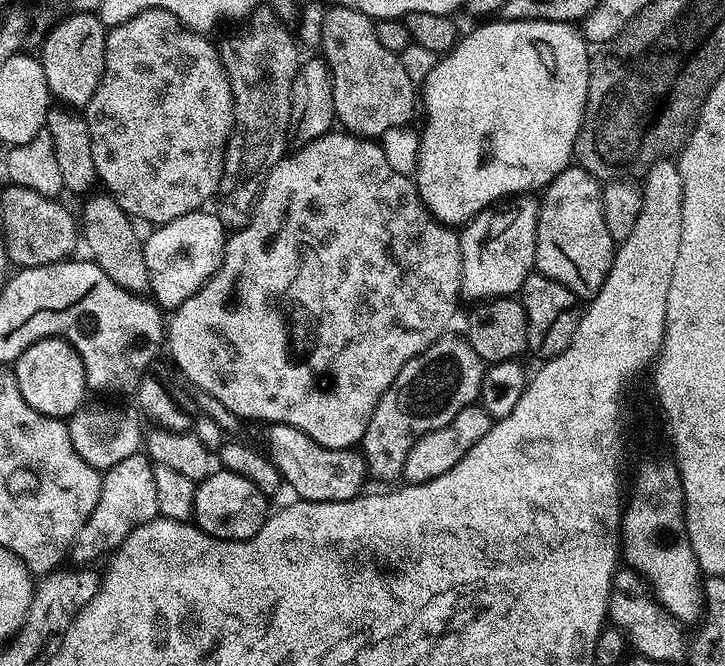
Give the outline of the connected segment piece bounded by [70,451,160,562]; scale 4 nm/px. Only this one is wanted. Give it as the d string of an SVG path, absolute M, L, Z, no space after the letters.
M143 451L129 456L121 456L114 467L107 469L100 477L100 493L98 506L90 514L90 518L80 526L76 535L76 543L70 549L71 559L92 562L107 557L120 547L120 543L127 538L138 526L157 519L158 489L154 487L154 465Z

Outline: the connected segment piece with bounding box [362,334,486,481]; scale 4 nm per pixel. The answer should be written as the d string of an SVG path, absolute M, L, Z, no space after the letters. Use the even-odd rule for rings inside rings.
M445 334L437 338L422 354L418 354L394 378L390 390L382 394L378 406L374 410L374 418L370 418L370 426L366 426L366 434L362 441L364 461L368 463L368 475L374 481L392 480L399 477L404 470L406 454L410 454L410 446L418 438L422 438L430 430L438 430L446 426L466 406L477 403L480 395L480 383L484 377L485 361L481 360L463 335Z

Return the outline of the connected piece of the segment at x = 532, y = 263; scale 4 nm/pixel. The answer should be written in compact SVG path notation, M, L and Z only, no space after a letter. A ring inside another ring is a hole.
M521 194L490 208L483 208L459 233L462 250L460 295L465 301L483 302L519 293L522 282L536 266L536 227L540 202L535 195Z

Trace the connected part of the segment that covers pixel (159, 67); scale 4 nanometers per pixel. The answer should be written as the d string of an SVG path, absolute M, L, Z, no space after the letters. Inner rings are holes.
M151 8L140 12L134 18L122 22L117 28L107 29L106 54L104 55L104 73L100 79L94 98L90 98L86 109L86 119L90 126L90 147L94 150L94 166L99 183L104 184L103 191L112 197L118 206L133 221L146 220L149 225L159 226L182 218L182 214L201 211L208 199L217 195L220 187L220 175L224 169L224 152L228 149L228 137L232 134L232 87L226 70L220 61L220 49L208 41L207 35L186 27L181 20L174 18L166 10Z

